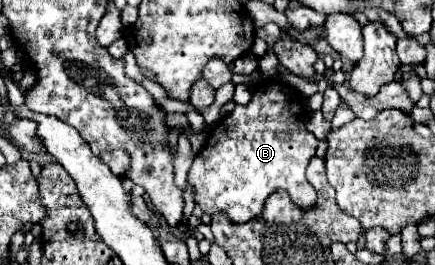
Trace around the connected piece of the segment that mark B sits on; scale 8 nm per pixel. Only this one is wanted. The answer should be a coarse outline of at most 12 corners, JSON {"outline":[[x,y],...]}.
{"outline":[[268,81],[208,133],[188,183],[246,223],[288,191],[312,207],[318,141]]}

